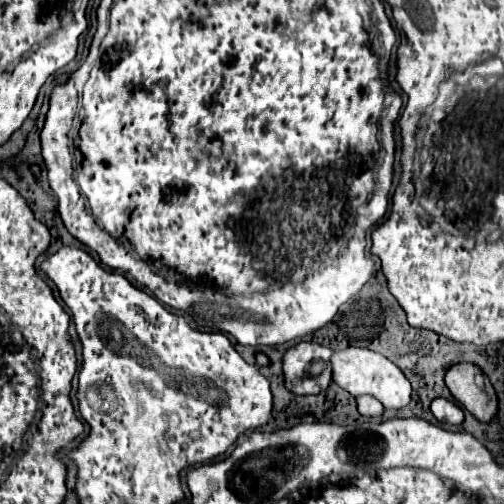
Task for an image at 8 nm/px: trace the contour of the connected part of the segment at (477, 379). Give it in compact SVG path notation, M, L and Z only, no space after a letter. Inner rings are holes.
M457 363L445 373L445 383L469 413L487 423L497 413L497 395L485 373L473 363ZM485 385L485 387L481 387Z

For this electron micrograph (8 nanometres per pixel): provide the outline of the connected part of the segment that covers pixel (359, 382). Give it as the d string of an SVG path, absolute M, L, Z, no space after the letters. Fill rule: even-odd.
M347 347L341 351L335 351L331 357L333 363L333 381L349 391L353 397L359 395L371 395L383 403L385 409L403 409L411 401L411 383L403 375L403 371L391 363L387 357L371 351L371 349L359 349L359 347Z

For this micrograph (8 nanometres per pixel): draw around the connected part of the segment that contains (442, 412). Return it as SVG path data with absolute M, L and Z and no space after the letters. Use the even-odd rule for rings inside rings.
M437 397L431 403L431 413L441 423L449 423L449 425L461 425L463 423L463 409L457 403L443 399L443 397Z

